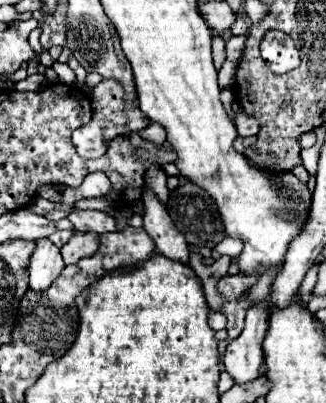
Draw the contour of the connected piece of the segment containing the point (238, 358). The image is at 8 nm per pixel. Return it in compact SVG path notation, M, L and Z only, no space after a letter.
M251 306L241 336L227 346L223 360L225 370L237 384L251 382L259 376L259 366L263 362L263 334L267 334L267 310L263 310L263 306Z

